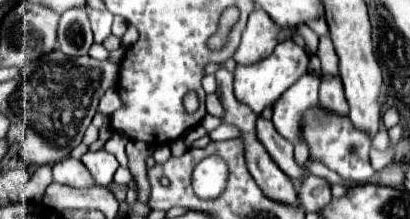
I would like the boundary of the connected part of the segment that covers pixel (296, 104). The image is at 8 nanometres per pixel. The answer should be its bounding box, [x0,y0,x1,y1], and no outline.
[273,75,319,141]

